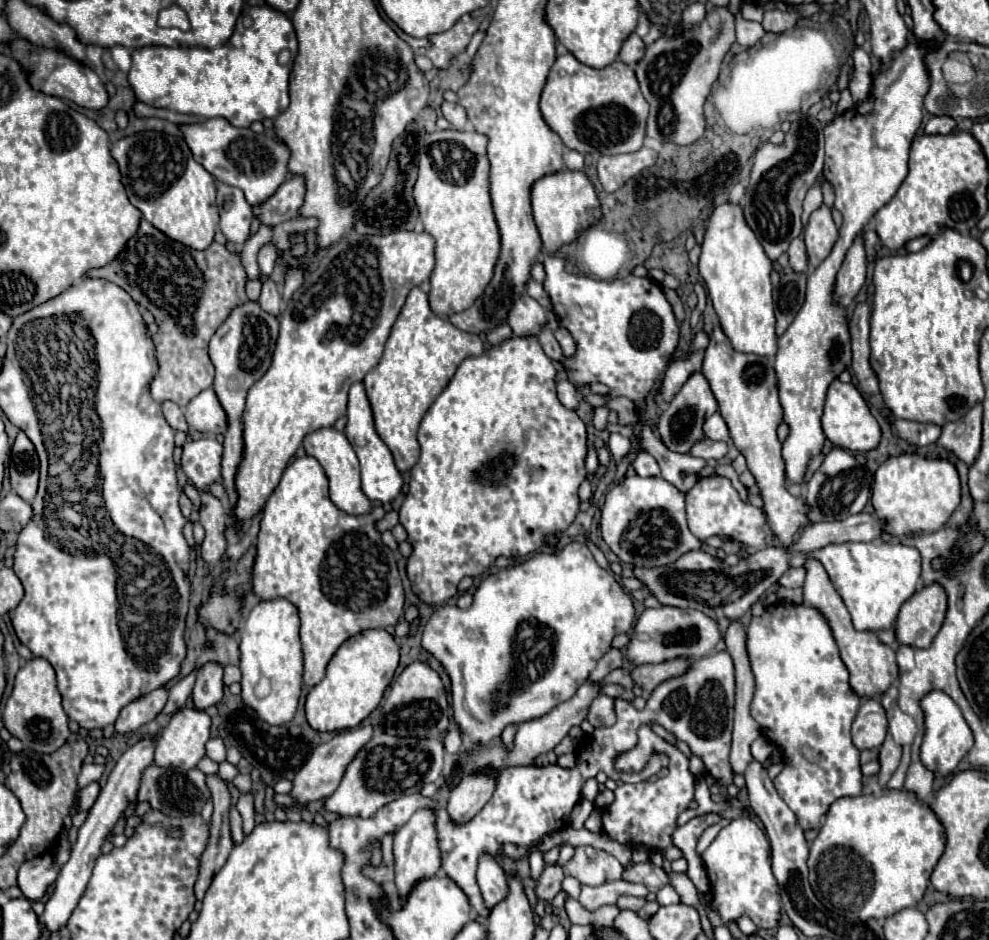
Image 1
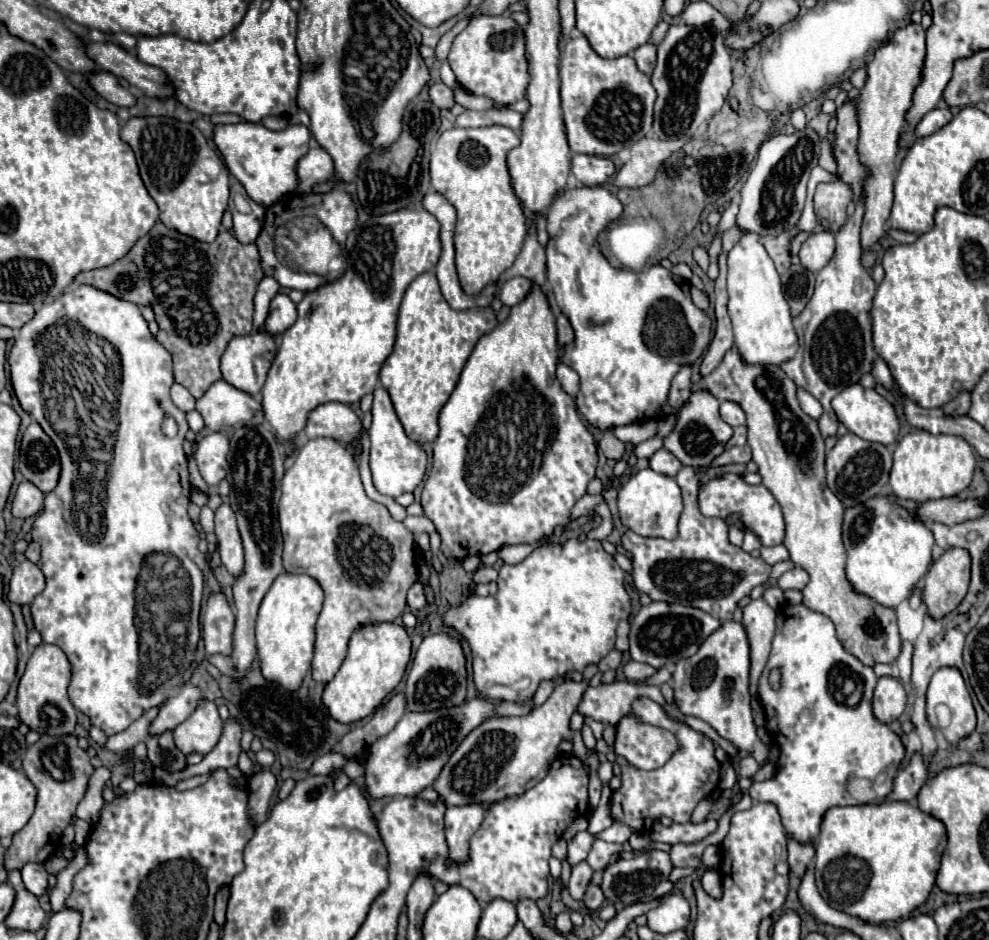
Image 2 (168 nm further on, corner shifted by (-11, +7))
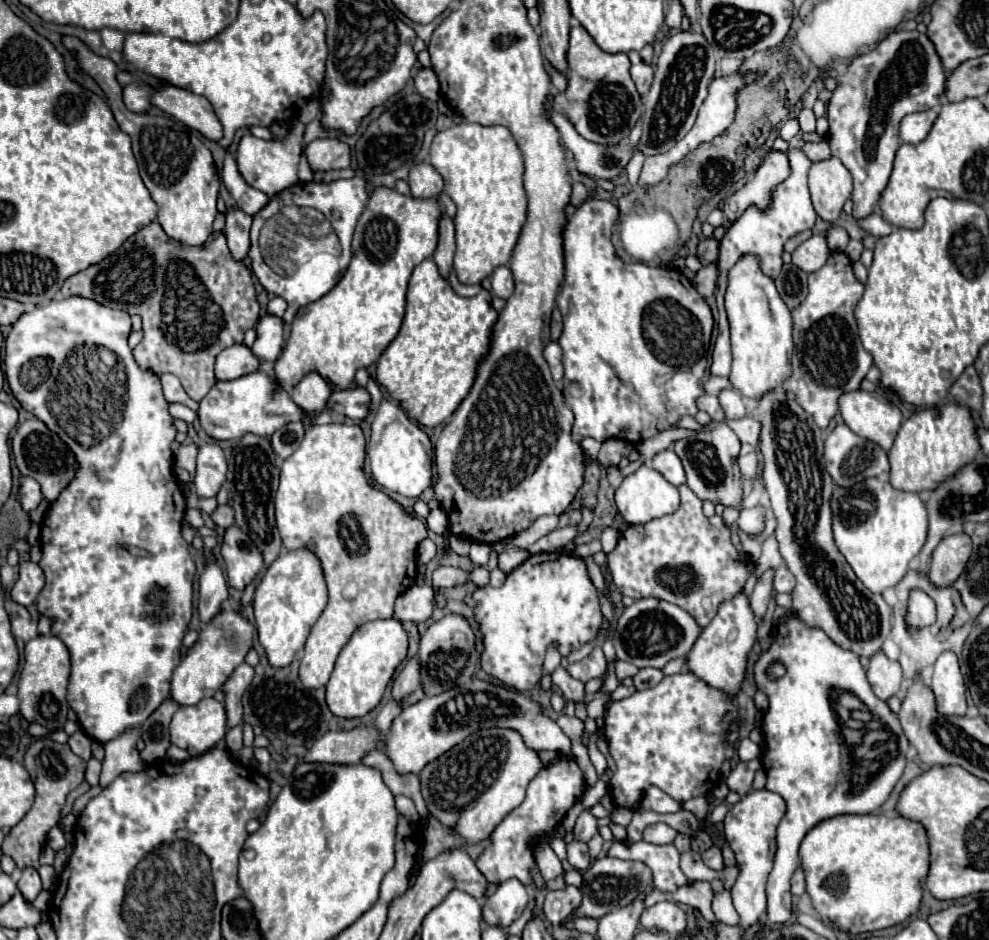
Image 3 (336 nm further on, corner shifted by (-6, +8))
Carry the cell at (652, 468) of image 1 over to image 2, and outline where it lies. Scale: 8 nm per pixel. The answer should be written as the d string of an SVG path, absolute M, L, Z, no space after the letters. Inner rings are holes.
M660 449L654 453L654 457L650 459L650 467L658 473L664 473L668 477L676 477L682 463L668 451L668 449Z

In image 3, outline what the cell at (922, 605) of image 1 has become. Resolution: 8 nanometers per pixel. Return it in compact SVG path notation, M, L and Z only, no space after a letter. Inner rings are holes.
M953 534L939 542L933 550L929 580L937 588L951 586L965 570L965 564L971 554L971 540L967 534Z

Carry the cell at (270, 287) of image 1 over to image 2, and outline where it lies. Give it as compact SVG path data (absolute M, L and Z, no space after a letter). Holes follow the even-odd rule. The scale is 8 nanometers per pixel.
M278 293L278 295L270 301L270 311L268 311L264 329L268 331L268 335L278 337L278 335L284 333L288 327L292 327L294 321L296 321L296 305L290 301L288 295Z

